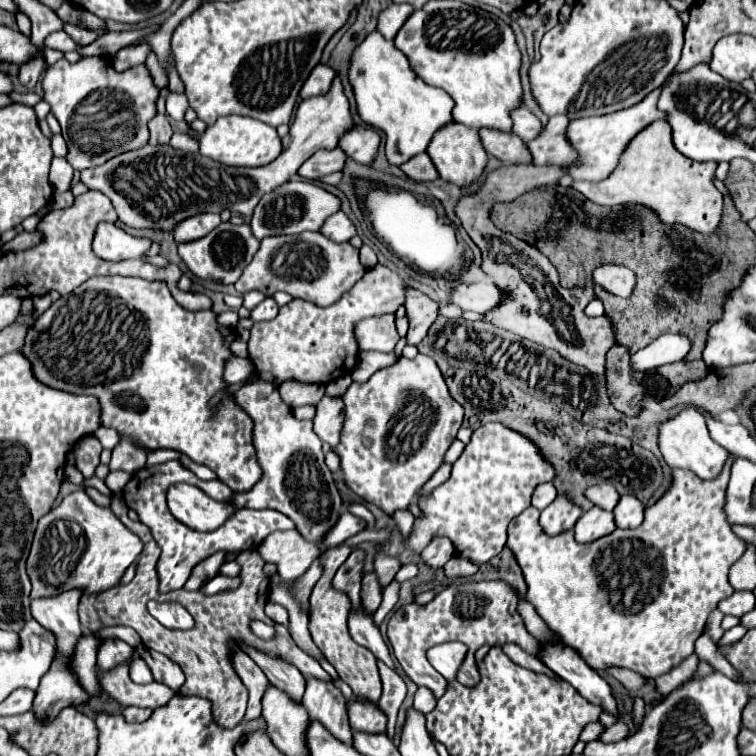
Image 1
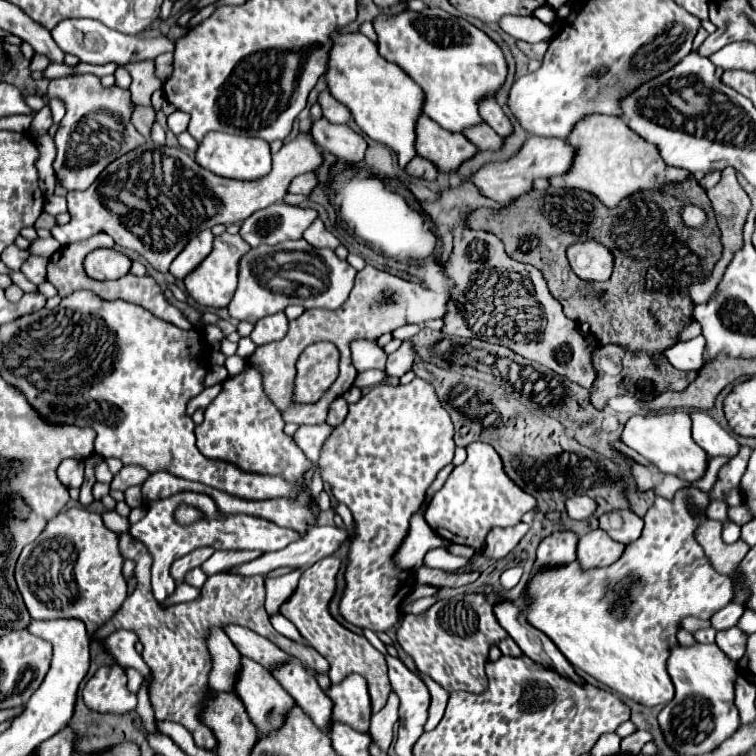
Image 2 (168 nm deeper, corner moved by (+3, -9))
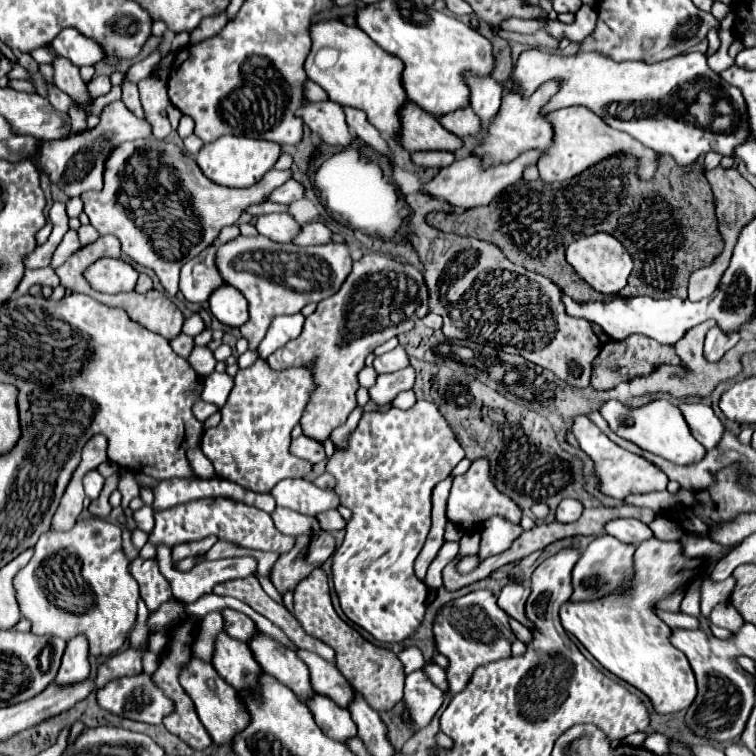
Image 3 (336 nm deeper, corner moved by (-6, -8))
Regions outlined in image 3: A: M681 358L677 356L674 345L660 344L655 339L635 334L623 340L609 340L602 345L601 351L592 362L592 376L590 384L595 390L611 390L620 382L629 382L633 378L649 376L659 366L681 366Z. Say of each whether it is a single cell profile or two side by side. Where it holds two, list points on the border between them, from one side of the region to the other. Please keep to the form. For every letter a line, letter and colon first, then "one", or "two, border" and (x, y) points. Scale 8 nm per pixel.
A: one

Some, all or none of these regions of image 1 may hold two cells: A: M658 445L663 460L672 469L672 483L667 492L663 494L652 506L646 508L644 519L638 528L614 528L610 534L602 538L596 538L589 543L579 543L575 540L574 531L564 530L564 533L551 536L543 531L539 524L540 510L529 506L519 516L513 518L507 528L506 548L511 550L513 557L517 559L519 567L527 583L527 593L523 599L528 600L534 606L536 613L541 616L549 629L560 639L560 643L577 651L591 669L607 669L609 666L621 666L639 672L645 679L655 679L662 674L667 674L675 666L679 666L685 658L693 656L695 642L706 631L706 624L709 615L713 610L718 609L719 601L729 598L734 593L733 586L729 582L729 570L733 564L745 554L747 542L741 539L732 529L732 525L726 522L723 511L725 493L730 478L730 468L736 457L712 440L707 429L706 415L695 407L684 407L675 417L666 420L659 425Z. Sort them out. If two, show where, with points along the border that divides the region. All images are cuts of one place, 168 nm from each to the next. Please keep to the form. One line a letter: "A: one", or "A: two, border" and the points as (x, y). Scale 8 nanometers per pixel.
A: two, border (730, 455), (720, 472), (712, 479), (703, 479), (686, 469), (677, 467), (672, 469)

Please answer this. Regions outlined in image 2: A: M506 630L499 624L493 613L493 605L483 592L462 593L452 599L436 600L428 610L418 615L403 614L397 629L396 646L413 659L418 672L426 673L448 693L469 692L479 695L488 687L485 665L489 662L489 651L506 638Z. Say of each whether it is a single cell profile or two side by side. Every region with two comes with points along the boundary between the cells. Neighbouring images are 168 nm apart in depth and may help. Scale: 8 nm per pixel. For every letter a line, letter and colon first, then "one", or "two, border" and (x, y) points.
A: one

